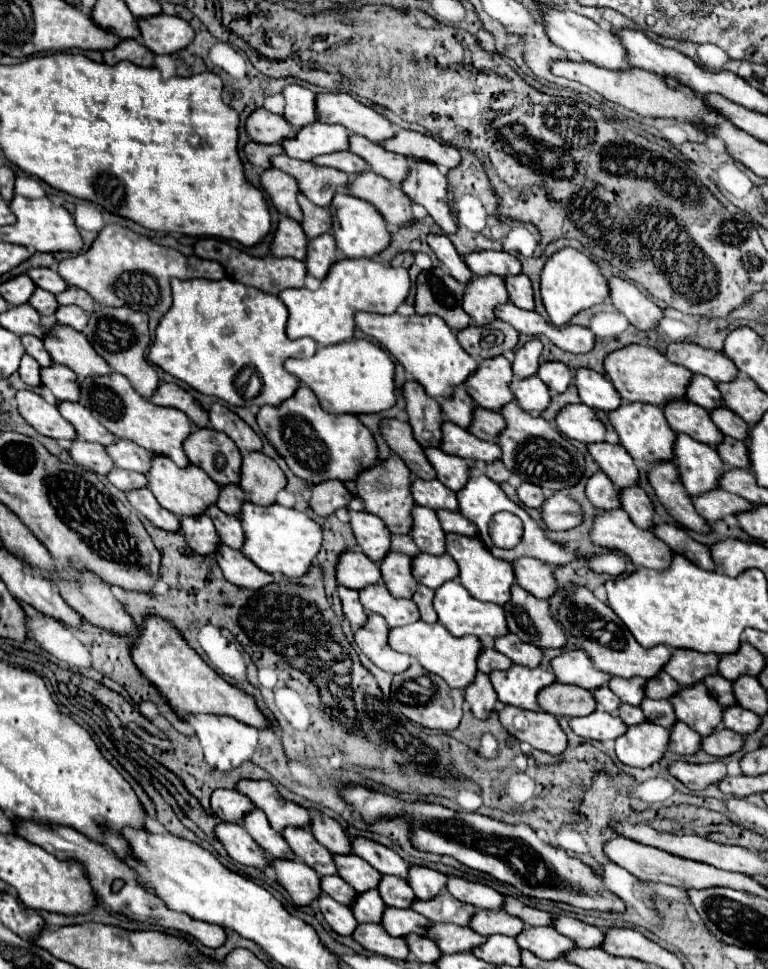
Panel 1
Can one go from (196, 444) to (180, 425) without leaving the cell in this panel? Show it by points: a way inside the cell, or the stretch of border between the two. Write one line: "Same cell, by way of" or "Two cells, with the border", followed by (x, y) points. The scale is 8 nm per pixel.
Two cells, with the border (190, 464), (190, 459), (186, 456), (183, 445), (195, 427)

